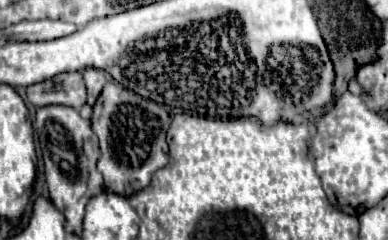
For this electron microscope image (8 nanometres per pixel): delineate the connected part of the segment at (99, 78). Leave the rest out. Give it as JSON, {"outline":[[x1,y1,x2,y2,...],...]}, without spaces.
{"outline":[[86,68,82,72,82,76,84,76,86,88,88,88,88,104,94,104,98,94,102,92,102,88,106,84,106,72,98,70,98,68]]}

